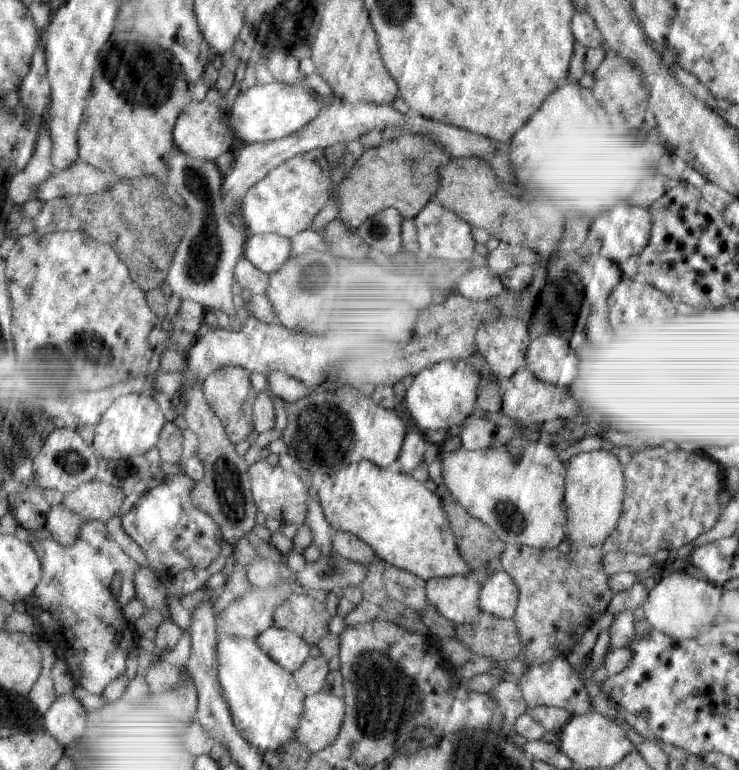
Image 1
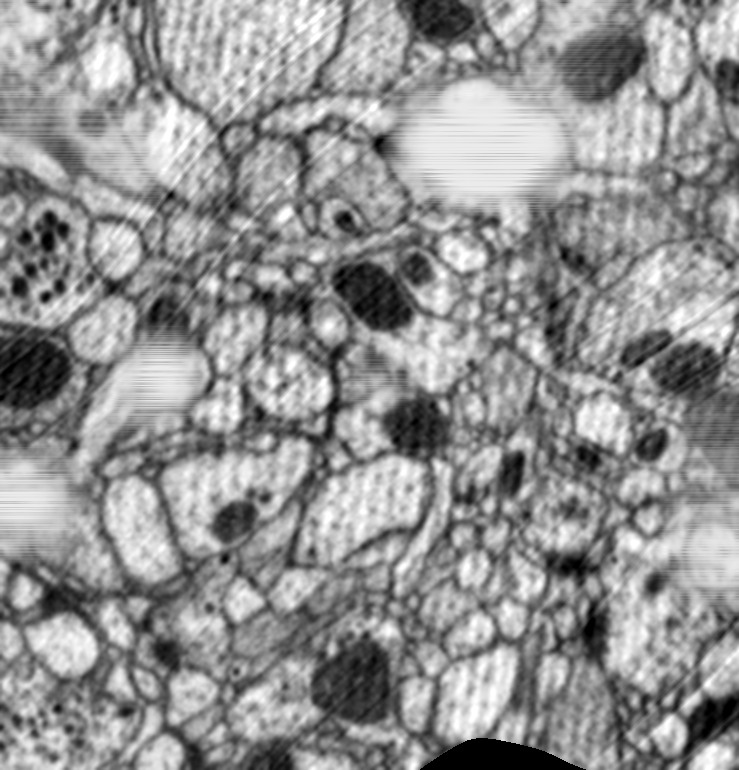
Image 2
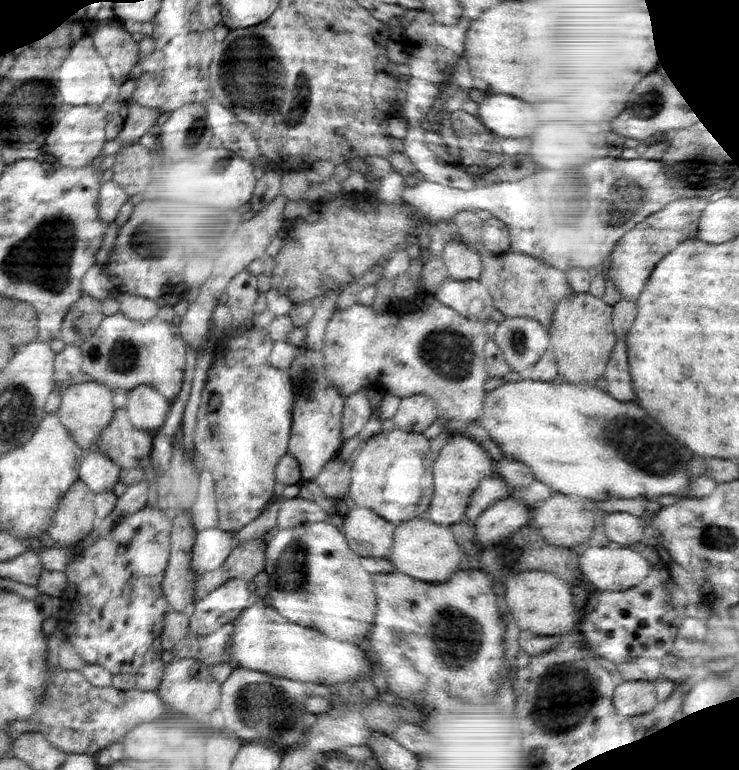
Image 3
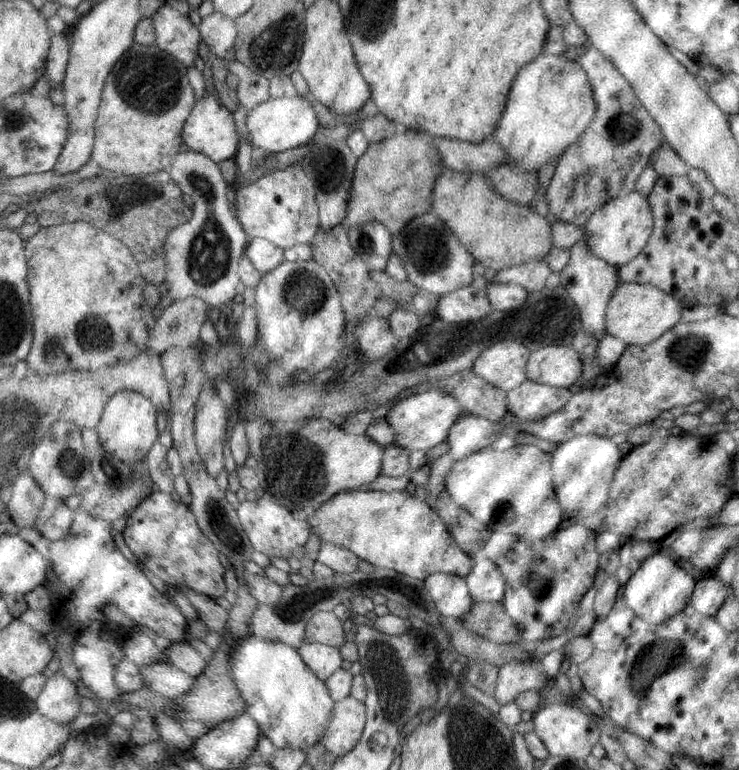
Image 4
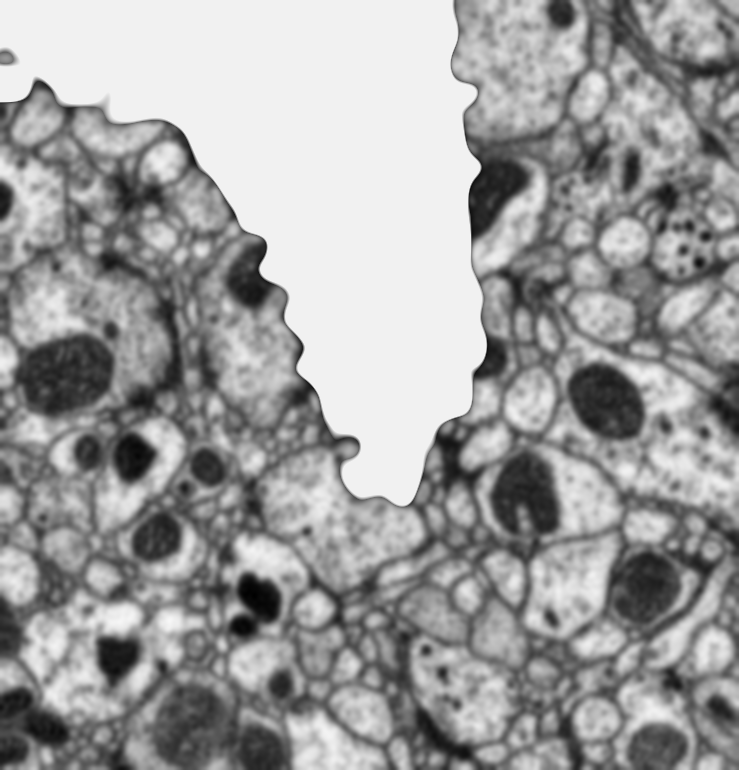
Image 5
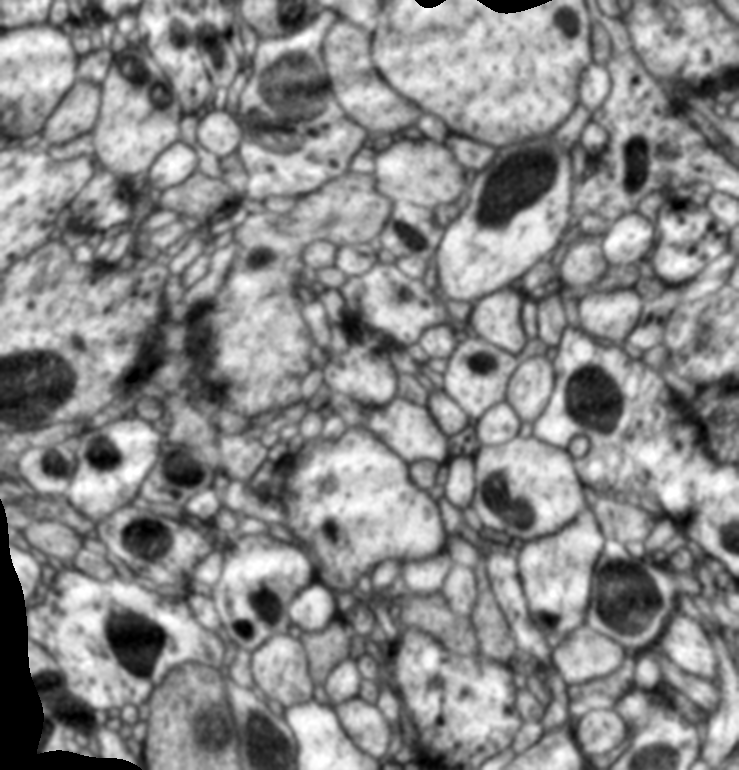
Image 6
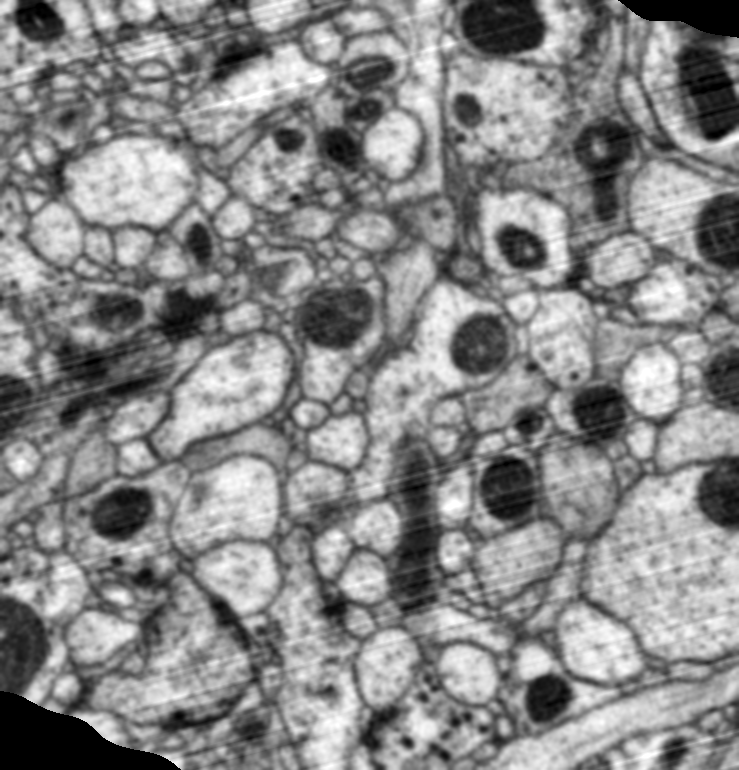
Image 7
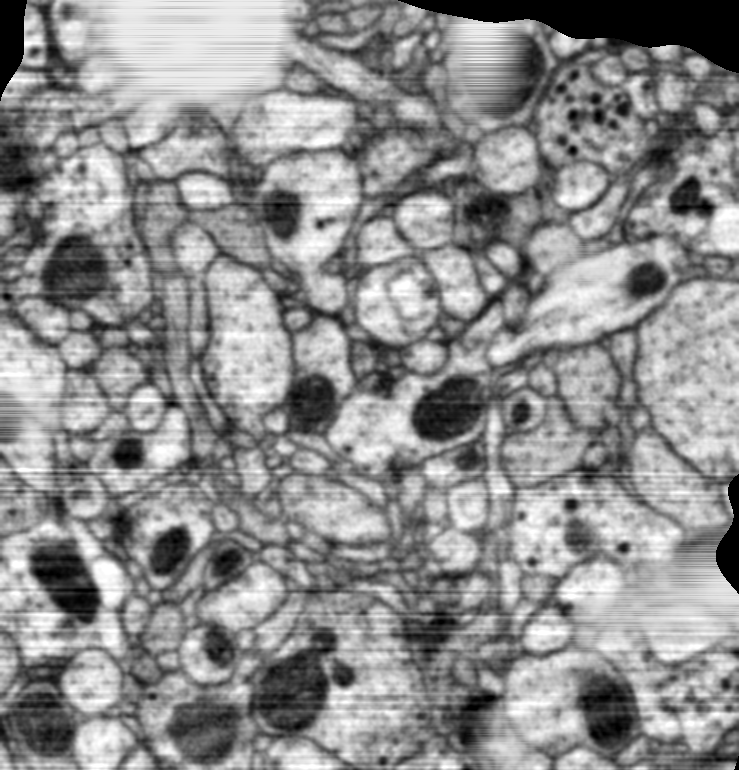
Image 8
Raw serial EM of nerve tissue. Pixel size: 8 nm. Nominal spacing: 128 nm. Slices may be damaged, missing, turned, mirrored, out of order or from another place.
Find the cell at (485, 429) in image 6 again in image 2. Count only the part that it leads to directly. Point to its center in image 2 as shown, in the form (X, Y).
(221, 411)

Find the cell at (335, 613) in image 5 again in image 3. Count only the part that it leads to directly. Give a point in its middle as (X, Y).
(146, 409)

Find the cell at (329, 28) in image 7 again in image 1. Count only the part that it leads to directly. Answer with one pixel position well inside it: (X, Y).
(64, 527)

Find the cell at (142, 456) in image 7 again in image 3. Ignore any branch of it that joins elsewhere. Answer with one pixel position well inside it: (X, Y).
(223, 605)

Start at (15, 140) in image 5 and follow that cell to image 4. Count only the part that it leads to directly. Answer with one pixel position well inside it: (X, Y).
(96, 40)

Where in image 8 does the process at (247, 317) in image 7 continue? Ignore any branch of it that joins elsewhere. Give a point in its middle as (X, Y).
(197, 333)

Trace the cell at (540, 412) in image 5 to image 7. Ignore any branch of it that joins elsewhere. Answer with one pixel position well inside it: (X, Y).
(363, 580)

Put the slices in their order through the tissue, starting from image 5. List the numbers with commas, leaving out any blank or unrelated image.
5, 6, 3, 8, 2, 1, 4, 7

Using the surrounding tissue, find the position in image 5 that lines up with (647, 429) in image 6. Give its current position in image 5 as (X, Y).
(679, 431)

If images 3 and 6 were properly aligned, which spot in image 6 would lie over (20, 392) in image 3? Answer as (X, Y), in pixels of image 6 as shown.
(245, 715)

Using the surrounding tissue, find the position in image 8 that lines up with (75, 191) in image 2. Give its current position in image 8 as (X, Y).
(639, 162)

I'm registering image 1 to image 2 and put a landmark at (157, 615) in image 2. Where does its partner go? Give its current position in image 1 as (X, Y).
(589, 596)

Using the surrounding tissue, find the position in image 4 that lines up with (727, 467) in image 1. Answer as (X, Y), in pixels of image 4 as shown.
(726, 456)

